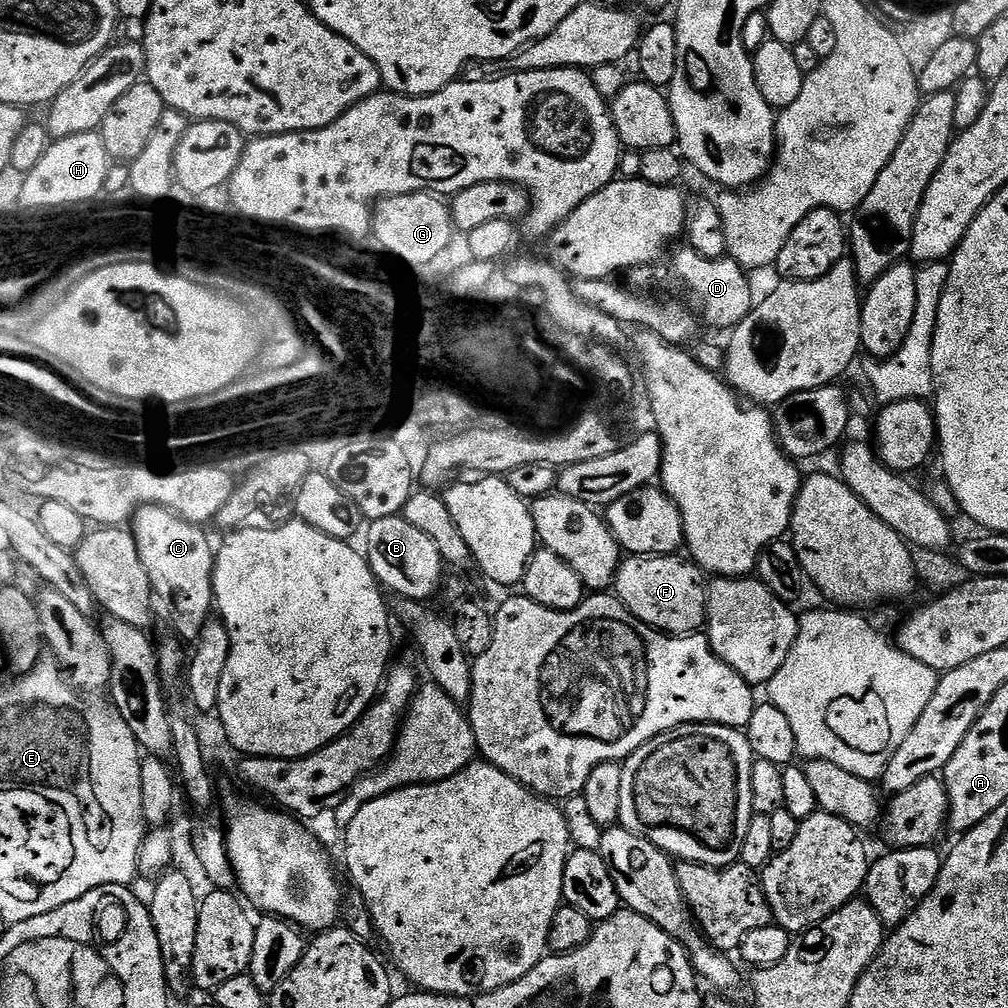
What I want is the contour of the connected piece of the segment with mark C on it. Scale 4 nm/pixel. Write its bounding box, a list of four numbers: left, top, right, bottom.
[130,502,216,641]

